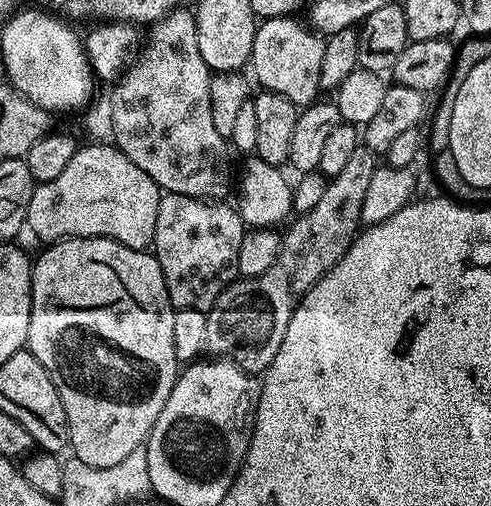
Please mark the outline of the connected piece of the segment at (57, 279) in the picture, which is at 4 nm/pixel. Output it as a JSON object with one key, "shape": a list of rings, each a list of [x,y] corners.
{"shape":[[[66,238],[62,242],[47,245],[43,250],[46,251],[39,258],[33,259],[30,268],[30,319],[26,346],[30,353],[36,356],[36,360],[44,364],[44,368],[52,376],[52,384],[56,384],[56,392],[60,392],[60,400],[68,416],[69,449],[73,457],[81,459],[94,468],[106,469],[120,464],[137,445],[145,443],[172,392],[174,381],[178,379],[180,363],[176,356],[176,348],[172,348],[172,320],[175,309],[168,300],[164,272],[160,272],[160,264],[154,259],[153,253],[128,248],[111,238]]]}

